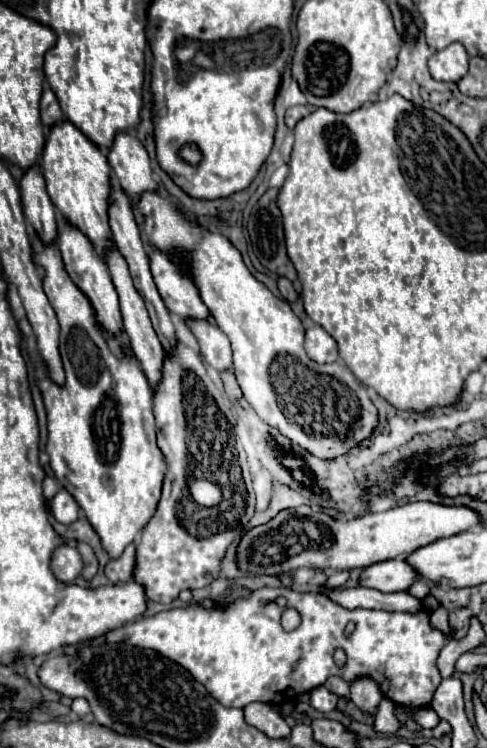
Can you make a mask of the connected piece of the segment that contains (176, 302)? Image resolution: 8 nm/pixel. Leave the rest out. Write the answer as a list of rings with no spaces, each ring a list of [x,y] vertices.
[[[154,251],[150,255],[150,269],[160,297],[170,313],[176,313],[180,319],[206,319],[210,315],[190,275],[184,271],[184,267],[172,263],[166,253]]]

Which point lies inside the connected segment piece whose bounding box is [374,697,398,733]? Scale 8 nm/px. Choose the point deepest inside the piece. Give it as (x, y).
(385, 715)

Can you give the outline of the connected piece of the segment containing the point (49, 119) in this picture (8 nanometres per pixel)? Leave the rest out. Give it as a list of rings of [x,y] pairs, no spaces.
[[[44,89],[42,99],[40,99],[40,113],[42,113],[42,121],[44,121],[48,127],[64,119],[64,113],[62,113],[62,109],[60,109],[60,105],[58,105],[58,99],[56,99],[54,91]]]

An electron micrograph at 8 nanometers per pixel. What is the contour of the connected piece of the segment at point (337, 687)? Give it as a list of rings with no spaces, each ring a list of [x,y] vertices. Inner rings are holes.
[[[328,677],[328,681],[324,683],[324,687],[340,697],[348,697],[350,691],[348,691],[348,683],[342,679],[342,677]]]

